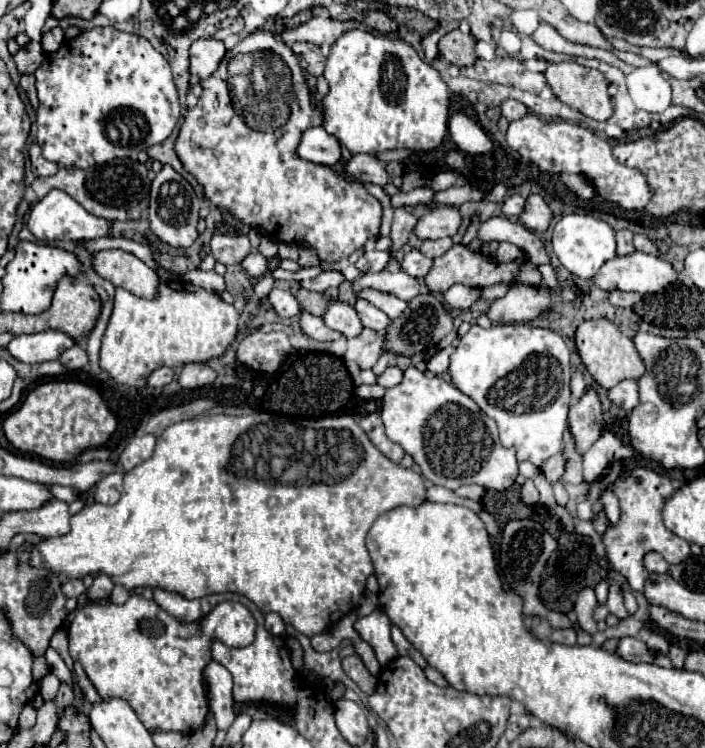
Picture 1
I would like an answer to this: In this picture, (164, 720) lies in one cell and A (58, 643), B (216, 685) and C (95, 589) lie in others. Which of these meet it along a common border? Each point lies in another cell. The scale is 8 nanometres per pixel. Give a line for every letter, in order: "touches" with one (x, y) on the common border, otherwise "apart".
A: touches (68, 645)
B: touches (204, 683)
C: touches (96, 600)

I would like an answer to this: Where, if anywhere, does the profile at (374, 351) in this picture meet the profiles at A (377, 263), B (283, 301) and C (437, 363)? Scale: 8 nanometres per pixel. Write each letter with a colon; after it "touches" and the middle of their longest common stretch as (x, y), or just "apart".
A: apart
B: apart
C: apart

